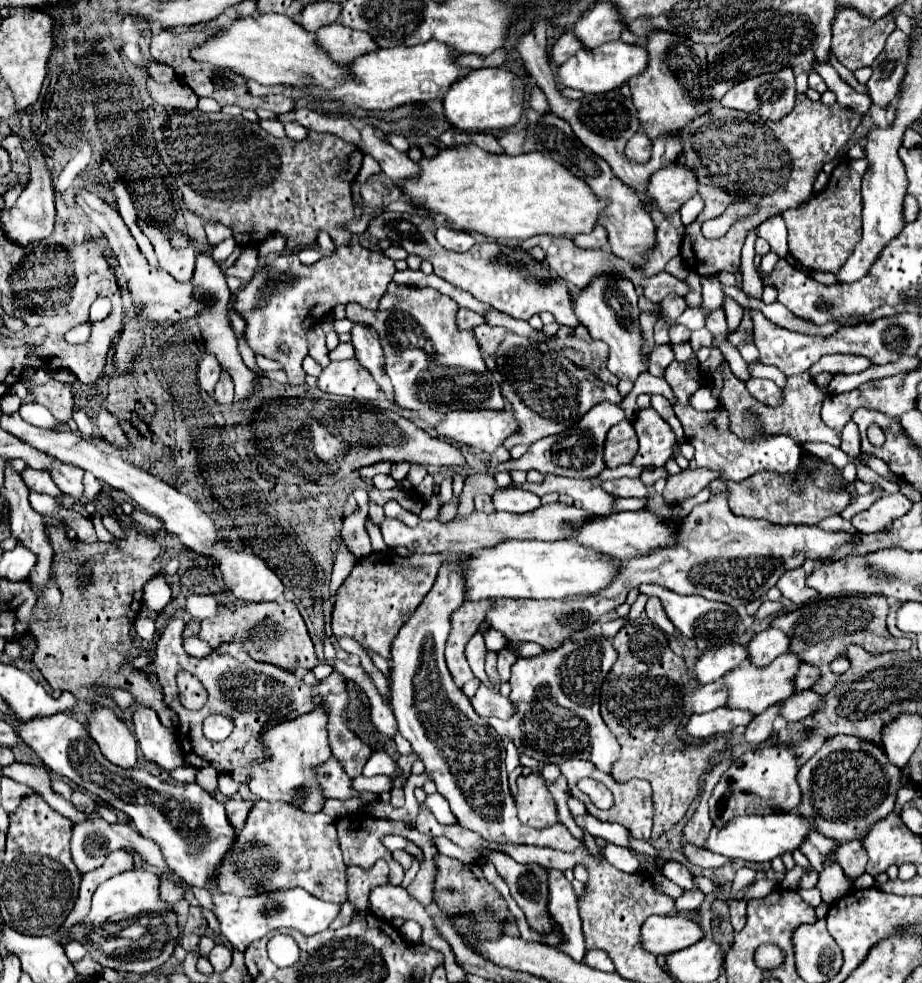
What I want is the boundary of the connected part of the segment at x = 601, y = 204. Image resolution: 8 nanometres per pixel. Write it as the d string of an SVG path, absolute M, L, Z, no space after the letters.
M474 144L452 146L440 150L434 158L422 158L420 168L420 176L406 180L402 188L412 202L442 214L454 224L454 230L468 230L492 238L524 240L536 234L566 238L590 234L608 202L598 198L566 166L540 152L508 156L490 154Z

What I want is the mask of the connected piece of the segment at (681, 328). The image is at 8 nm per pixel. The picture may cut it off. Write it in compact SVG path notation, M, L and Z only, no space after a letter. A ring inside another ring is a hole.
M672 324L669 327L669 337L673 345L689 342L691 331L682 324Z

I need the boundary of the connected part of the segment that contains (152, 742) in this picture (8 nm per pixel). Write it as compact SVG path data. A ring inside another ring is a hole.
M138 708L134 714L134 728L138 746L146 760L160 766L164 772L172 772L184 764L184 754L176 730L162 726L152 708Z

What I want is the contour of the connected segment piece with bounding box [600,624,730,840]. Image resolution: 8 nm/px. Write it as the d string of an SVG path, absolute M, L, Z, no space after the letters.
M626 624L614 636L618 660L606 676L600 692L600 712L622 746L622 756L612 768L612 778L626 782L632 778L648 780L654 792L654 828L652 840L678 824L692 800L700 794L702 774L708 772L708 762L716 752L730 746L726 736L712 738L706 744L688 746L676 730L682 726L682 698L686 696L684 680L686 662L668 646L662 630L650 624Z

